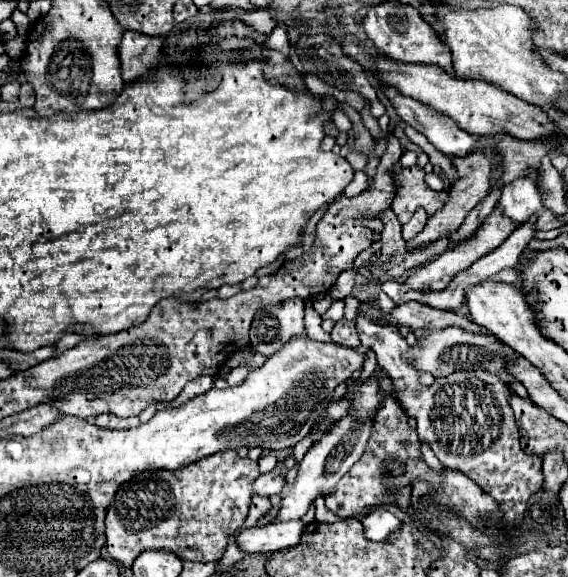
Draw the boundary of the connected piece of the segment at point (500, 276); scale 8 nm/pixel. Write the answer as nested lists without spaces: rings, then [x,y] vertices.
[[[503,269],[497,275],[493,275],[493,279],[503,281],[503,283],[513,283],[513,285],[521,285],[523,283],[519,269]]]

